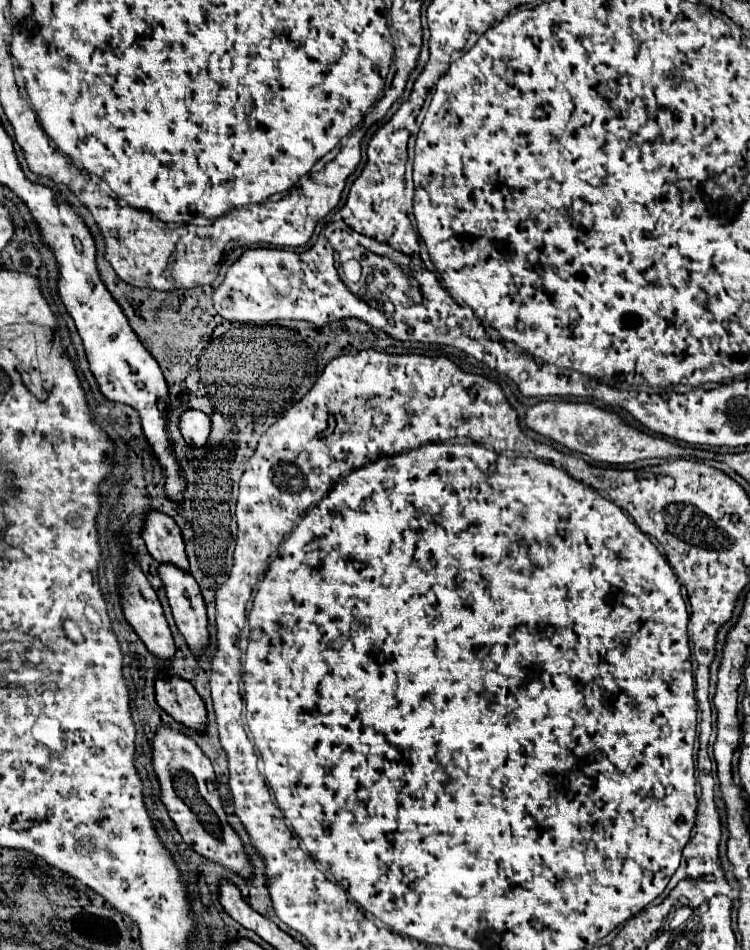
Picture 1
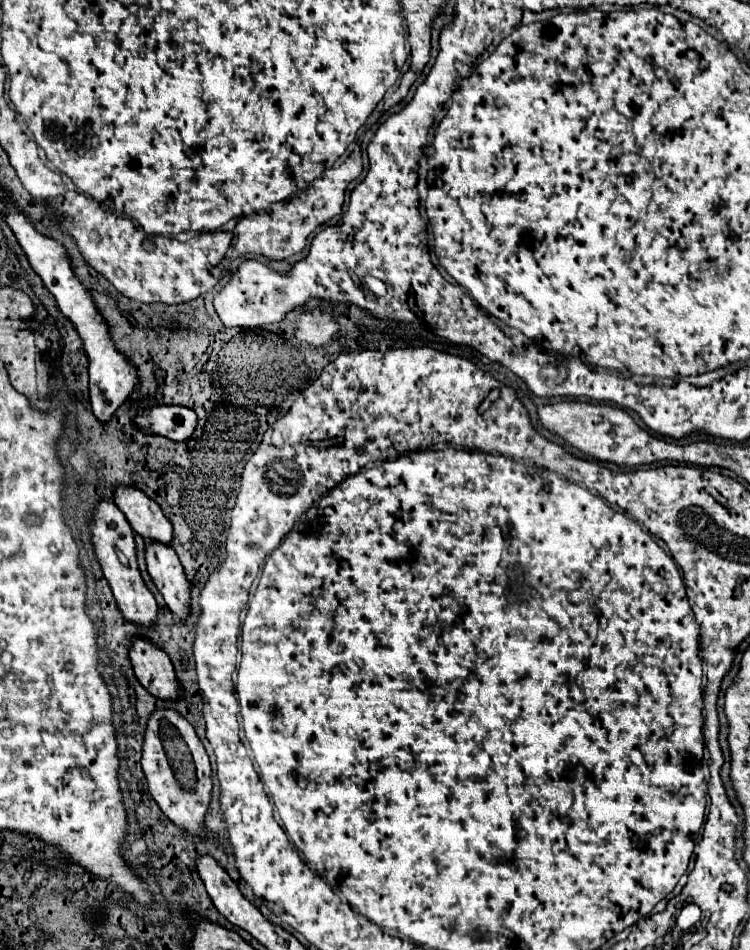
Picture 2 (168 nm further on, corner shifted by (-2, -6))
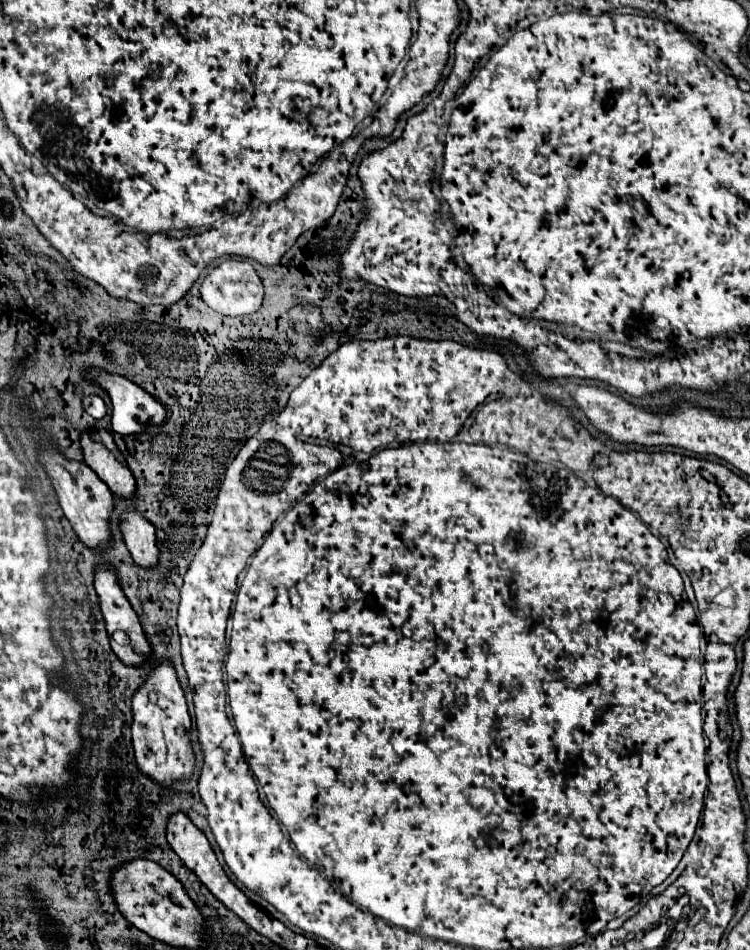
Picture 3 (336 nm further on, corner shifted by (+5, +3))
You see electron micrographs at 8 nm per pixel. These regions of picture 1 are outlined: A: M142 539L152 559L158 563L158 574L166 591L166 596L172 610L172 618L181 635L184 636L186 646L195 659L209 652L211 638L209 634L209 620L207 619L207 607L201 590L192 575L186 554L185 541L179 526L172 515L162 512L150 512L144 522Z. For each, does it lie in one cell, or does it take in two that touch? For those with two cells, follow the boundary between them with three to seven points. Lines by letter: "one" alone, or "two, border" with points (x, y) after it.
A: two, border (158, 564), (170, 562), (183, 570), (189, 571)

